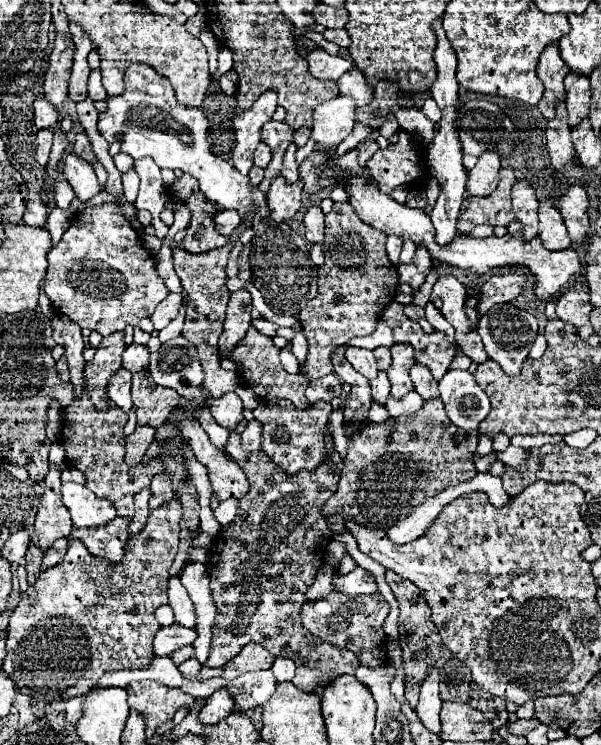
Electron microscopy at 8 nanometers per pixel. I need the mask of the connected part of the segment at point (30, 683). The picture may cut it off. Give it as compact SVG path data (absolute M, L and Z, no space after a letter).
M173 497L165 505L149 513L147 525L127 539L125 557L119 563L93 557L83 543L71 541L63 563L53 569L41 571L39 579L21 595L19 605L9 617L7 627L7 651L9 655L3 661L3 669L15 687L21 693L49 693L43 697L63 697L87 693L103 673L117 669L147 669L153 653L153 637L161 629L155 619L155 609L167 603L167 581L169 565L173 563L179 547L179 521L181 521L181 503L179 497Z

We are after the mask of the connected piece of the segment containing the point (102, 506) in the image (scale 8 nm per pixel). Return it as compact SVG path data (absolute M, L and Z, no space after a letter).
M63 483L61 495L63 505L73 513L75 527L99 527L117 517L113 503L95 497L95 493L85 485Z

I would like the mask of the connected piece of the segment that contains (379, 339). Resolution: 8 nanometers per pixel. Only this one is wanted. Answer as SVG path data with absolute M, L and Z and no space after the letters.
M379 319L379 325L375 329L373 335L367 335L367 337L355 337L347 343L347 347L363 347L363 349L375 349L375 347L391 347L395 341L393 341L393 335L391 335L391 329L387 327L387 323L383 323L383 319Z

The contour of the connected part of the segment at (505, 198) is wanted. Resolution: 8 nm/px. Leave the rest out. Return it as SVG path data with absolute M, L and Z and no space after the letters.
M501 169L499 187L489 197L473 197L469 199L469 207L465 213L459 215L457 229L459 233L469 235L473 227L487 223L487 225L509 225L515 221L515 213L511 207L511 187L515 183L515 175L511 169Z

